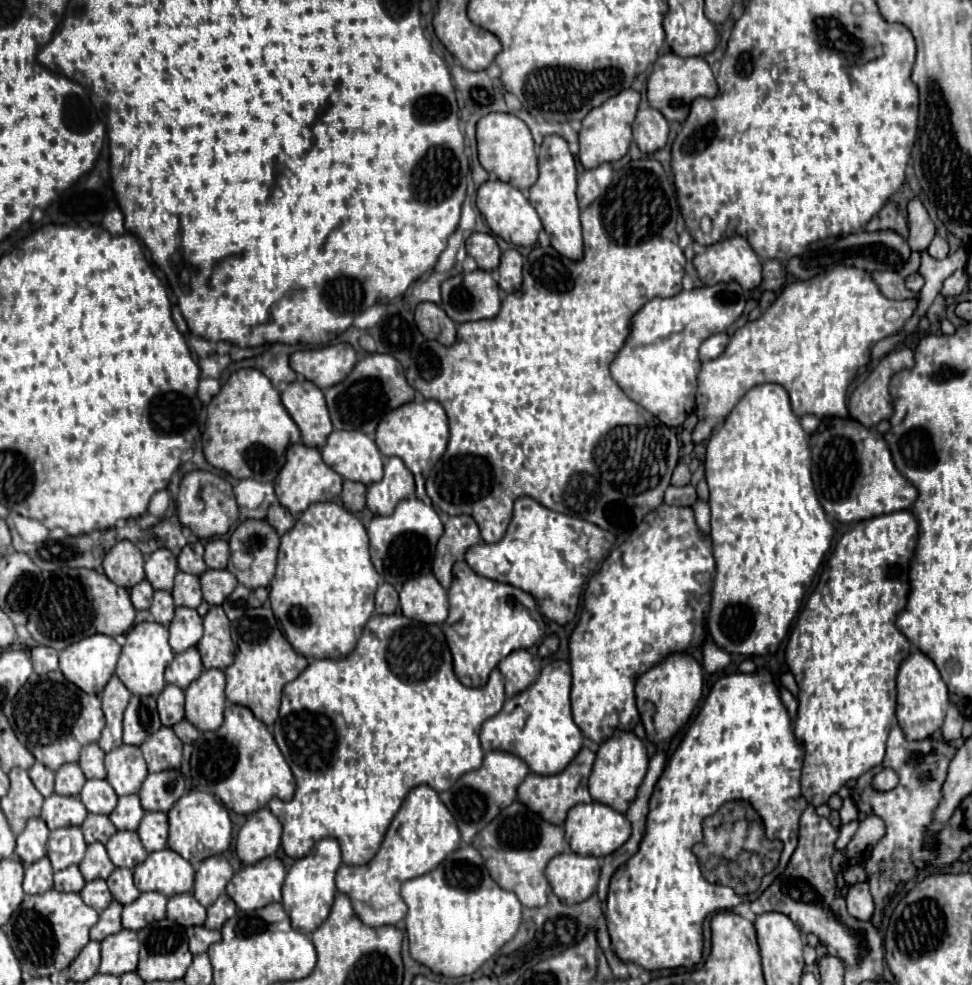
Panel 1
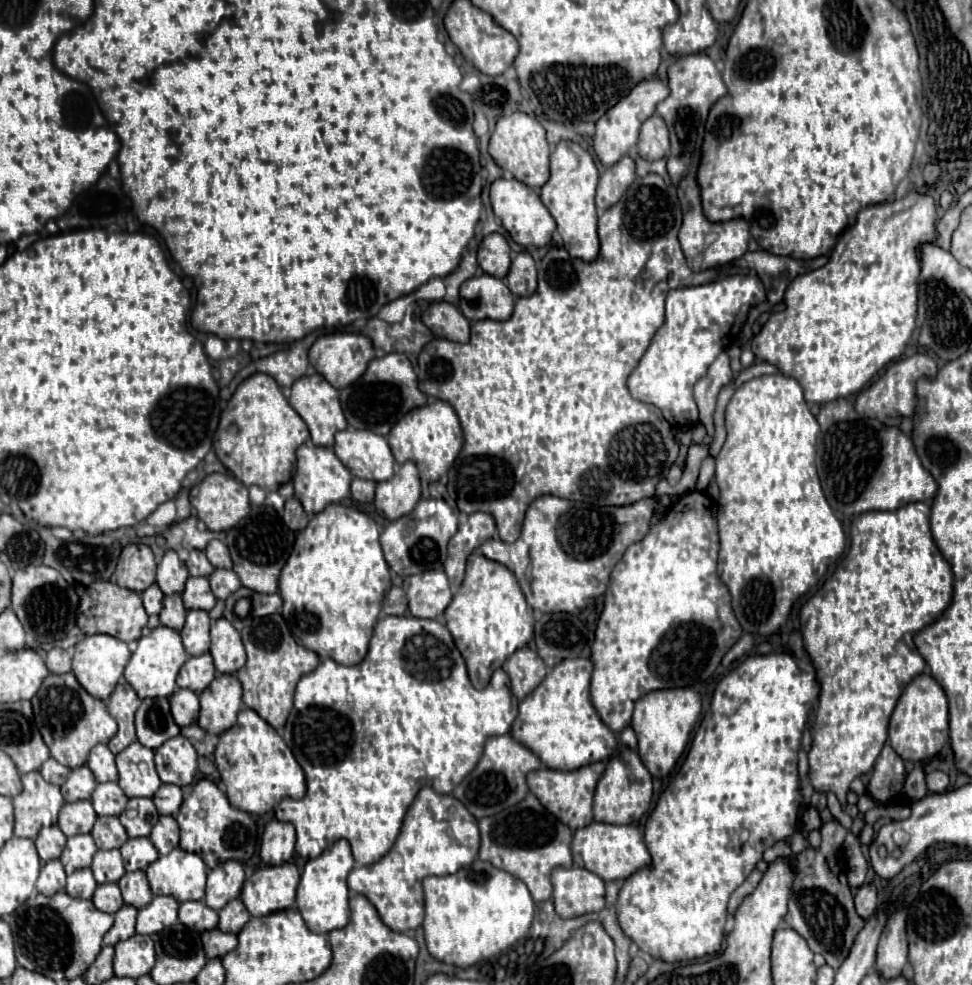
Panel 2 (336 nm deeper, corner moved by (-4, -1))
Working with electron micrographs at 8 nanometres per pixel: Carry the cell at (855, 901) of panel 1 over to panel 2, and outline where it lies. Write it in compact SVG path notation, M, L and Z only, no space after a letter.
M862 885L858 889L858 893L854 895L854 901L856 901L856 911L862 919L870 919L872 913L876 911L878 907L878 891L874 885Z

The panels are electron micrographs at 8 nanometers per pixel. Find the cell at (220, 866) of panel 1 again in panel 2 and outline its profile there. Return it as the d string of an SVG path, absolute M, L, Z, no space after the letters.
M238 861L220 863L220 867L214 867L208 873L204 903L220 911L220 907L224 907L228 901L240 895L242 883L244 883L244 869Z

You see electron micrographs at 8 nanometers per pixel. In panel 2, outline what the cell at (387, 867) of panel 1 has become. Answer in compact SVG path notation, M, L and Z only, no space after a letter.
M422 787L410 805L402 831L392 845L392 849L378 861L366 867L354 867L348 875L348 889L354 893L364 895L370 899L370 903L376 907L380 919L398 933L404 933L408 929L416 929L424 919L424 901L422 901L422 879L426 875L448 875L456 873L460 867L466 867L474 861L480 847L480 835L478 835L478 821L468 813L468 809L452 795L440 795L432 787Z

